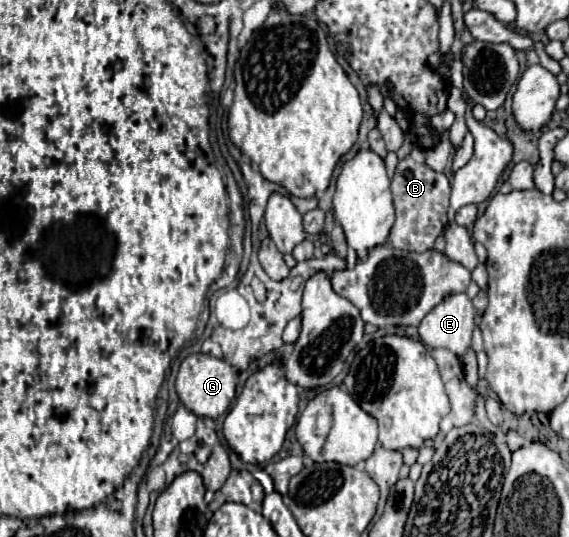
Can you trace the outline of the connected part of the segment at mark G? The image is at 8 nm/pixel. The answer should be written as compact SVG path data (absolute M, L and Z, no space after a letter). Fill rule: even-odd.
M195 353L185 357L175 381L175 389L181 403L197 417L209 417L209 419L217 419L229 409L229 403L235 397L235 385L237 385L237 375L233 373L231 365L225 359L215 359L205 353Z

